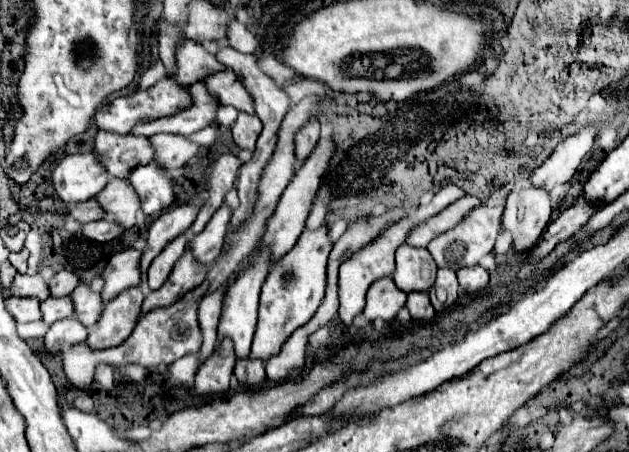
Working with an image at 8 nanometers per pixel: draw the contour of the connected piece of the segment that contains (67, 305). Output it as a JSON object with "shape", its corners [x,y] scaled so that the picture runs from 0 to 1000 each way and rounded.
{"shape":[[[75,657],[72,670],[65,670],[68,710],[75,719],[84,719],[94,706],[116,697],[116,666],[113,657]]]}

